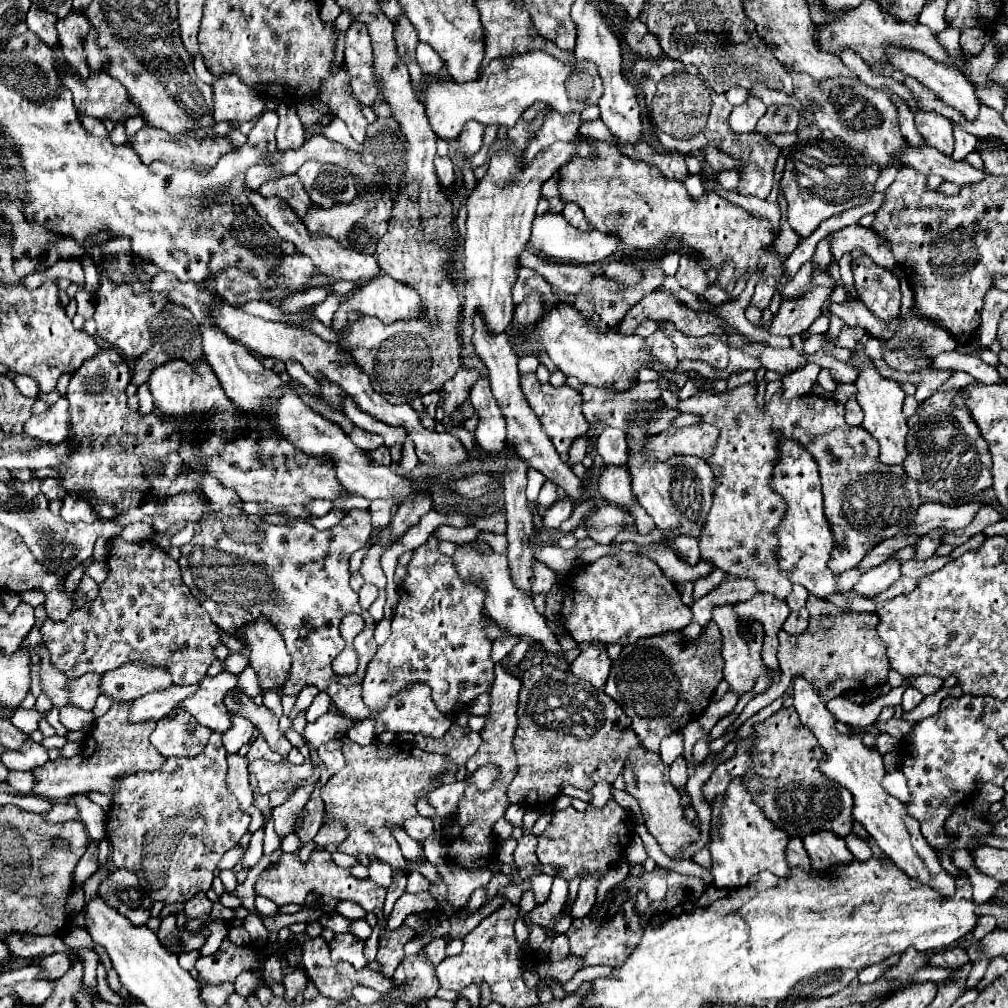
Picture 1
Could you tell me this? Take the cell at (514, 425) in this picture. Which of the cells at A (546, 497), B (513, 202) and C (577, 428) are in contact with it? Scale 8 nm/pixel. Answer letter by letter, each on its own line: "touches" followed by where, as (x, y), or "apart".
A: touches (553, 481)
B: touches (489, 335)
C: touches (539, 421)

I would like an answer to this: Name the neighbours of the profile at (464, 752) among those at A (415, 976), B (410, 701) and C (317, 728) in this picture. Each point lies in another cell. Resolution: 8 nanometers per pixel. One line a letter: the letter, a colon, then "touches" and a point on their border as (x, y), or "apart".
A: apart
B: touches (433, 736)
C: apart

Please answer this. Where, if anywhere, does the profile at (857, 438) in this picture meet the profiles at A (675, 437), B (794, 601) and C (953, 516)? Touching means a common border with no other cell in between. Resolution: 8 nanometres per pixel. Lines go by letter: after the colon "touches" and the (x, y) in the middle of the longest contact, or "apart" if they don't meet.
A: touches (716, 439)
B: touches (790, 591)
C: touches (913, 517)

